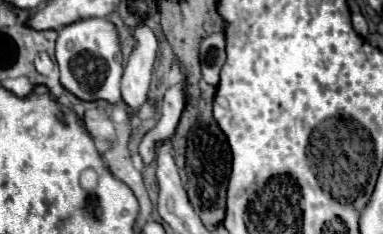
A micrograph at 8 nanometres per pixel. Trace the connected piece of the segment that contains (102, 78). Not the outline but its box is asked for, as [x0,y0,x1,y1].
[56,18,122,100]

